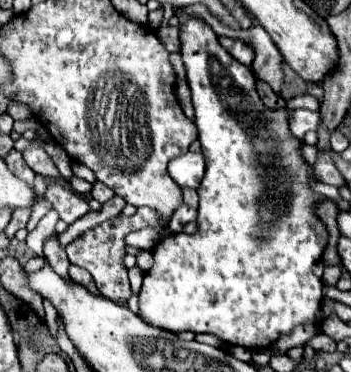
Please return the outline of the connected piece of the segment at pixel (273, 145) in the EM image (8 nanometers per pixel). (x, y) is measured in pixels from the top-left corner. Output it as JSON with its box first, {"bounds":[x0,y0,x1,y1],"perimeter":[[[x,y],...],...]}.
{"bounds":[139,17,327,349],"perimeter":[[[189,17],[185,23],[181,23],[179,27],[179,41],[181,41],[181,59],[187,71],[187,83],[193,95],[193,107],[195,107],[195,125],[199,131],[199,143],[201,143],[201,153],[205,157],[205,177],[197,189],[199,193],[199,215],[197,215],[197,223],[199,223],[199,231],[193,235],[187,233],[177,233],[177,235],[167,235],[163,237],[155,247],[153,247],[153,257],[155,263],[153,267],[145,273],[143,277],[143,289],[139,293],[139,309],[141,309],[141,317],[161,329],[167,331],[193,331],[193,333],[211,333],[215,337],[219,337],[221,341],[227,341],[231,345],[241,345],[247,349],[263,349],[263,347],[271,347],[273,343],[277,343],[277,339],[283,333],[289,333],[295,325],[315,325],[315,311],[319,311],[321,307],[321,287],[323,281],[319,277],[313,275],[313,265],[321,259],[323,249],[327,245],[327,229],[321,223],[321,219],[315,215],[313,205],[321,203],[323,197],[315,191],[309,189],[309,181],[317,179],[313,177],[313,169],[303,161],[301,157],[301,141],[295,139],[289,131],[289,109],[279,109],[279,111],[269,111],[255,89],[255,75],[249,67],[241,65],[239,61],[235,61],[229,53],[225,53],[225,49],[219,45],[217,35],[213,33],[213,29],[203,23],[197,17]]]}

